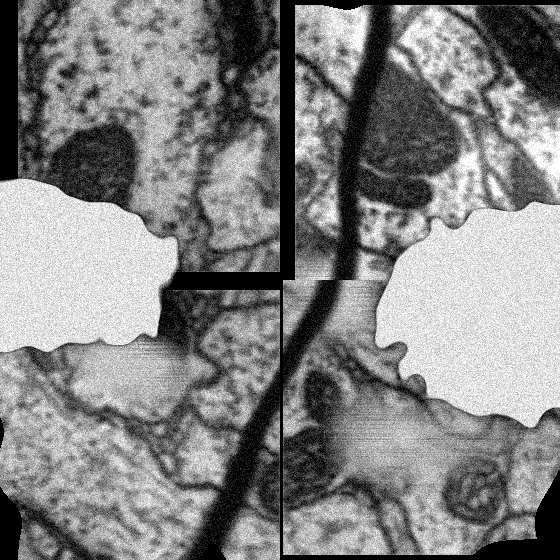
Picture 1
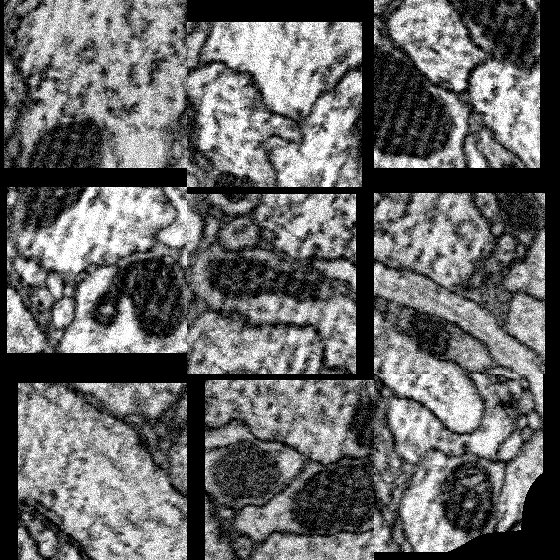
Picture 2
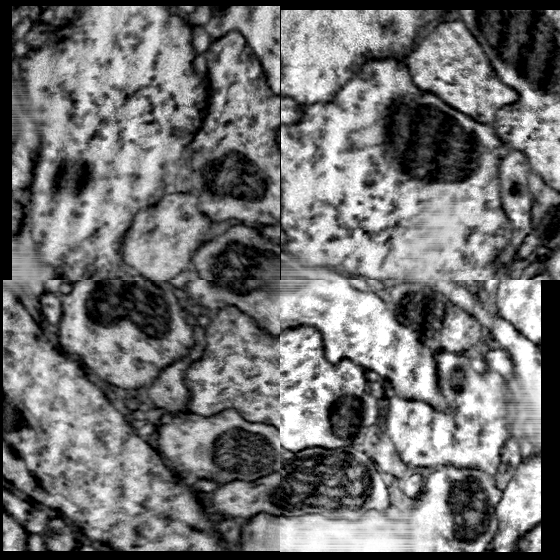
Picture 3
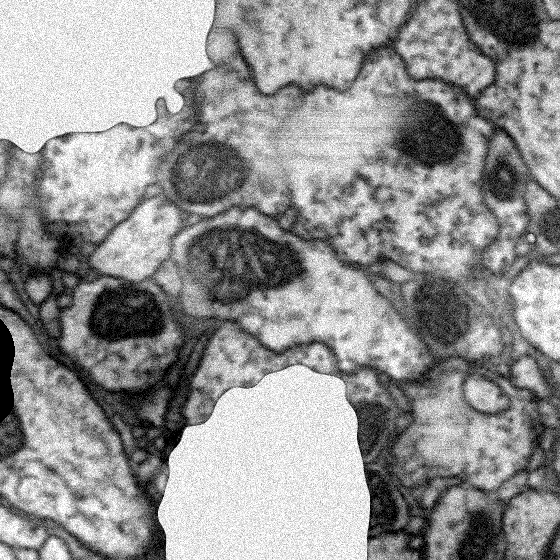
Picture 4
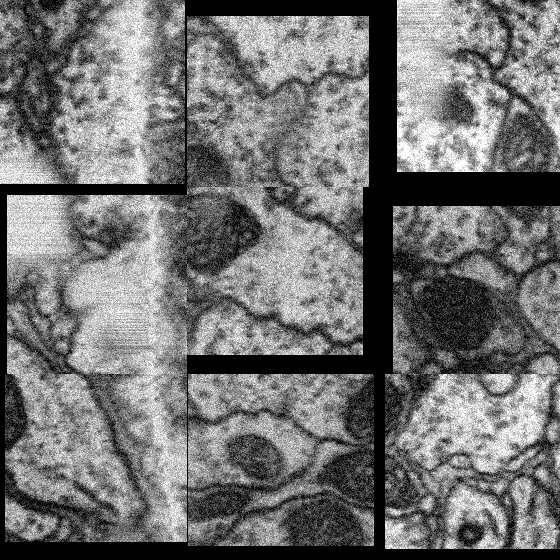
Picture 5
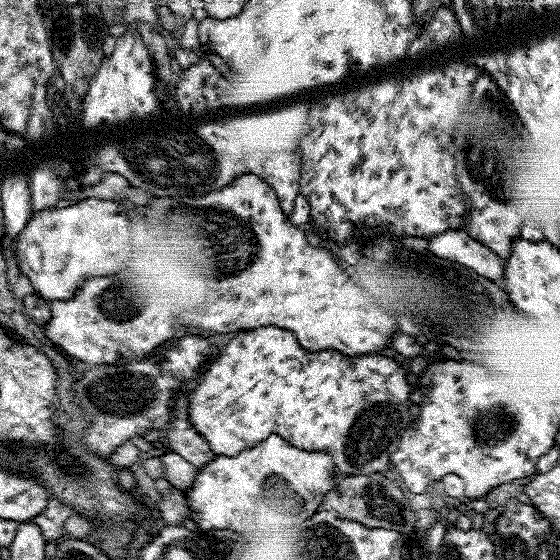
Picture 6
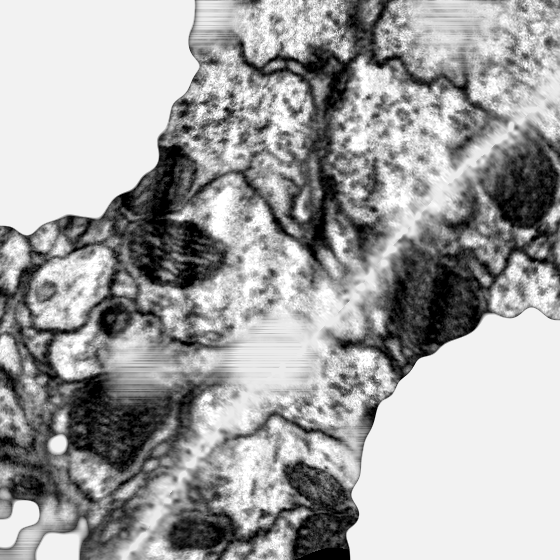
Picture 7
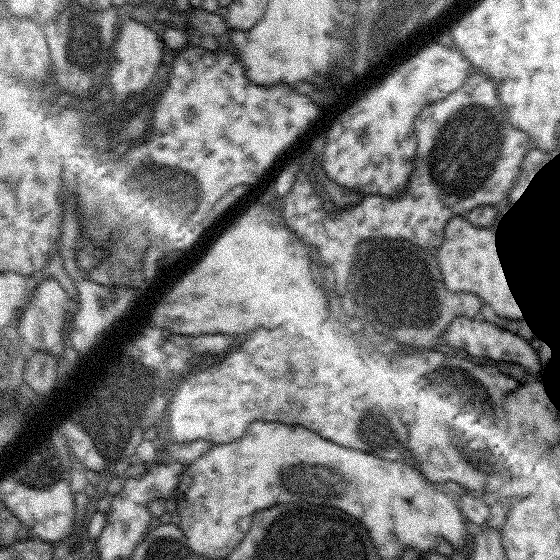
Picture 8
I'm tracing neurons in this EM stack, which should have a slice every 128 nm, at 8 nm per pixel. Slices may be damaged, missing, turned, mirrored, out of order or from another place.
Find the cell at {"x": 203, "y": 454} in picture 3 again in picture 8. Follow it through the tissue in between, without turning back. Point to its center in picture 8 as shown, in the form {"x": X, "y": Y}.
{"x": 279, "y": 464}

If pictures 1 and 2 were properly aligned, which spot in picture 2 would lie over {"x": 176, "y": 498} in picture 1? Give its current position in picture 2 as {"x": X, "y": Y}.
{"x": 161, "y": 487}

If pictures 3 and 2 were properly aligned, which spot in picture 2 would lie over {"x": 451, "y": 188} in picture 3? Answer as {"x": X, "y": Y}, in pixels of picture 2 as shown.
{"x": 421, "y": 159}

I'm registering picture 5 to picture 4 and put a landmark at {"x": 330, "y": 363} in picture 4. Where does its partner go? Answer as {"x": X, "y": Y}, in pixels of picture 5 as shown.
{"x": 319, "y": 333}

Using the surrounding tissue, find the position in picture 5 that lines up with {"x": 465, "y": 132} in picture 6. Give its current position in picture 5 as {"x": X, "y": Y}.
{"x": 494, "y": 136}

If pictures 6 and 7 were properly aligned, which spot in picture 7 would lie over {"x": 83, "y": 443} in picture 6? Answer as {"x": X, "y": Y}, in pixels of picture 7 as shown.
{"x": 87, "y": 478}

